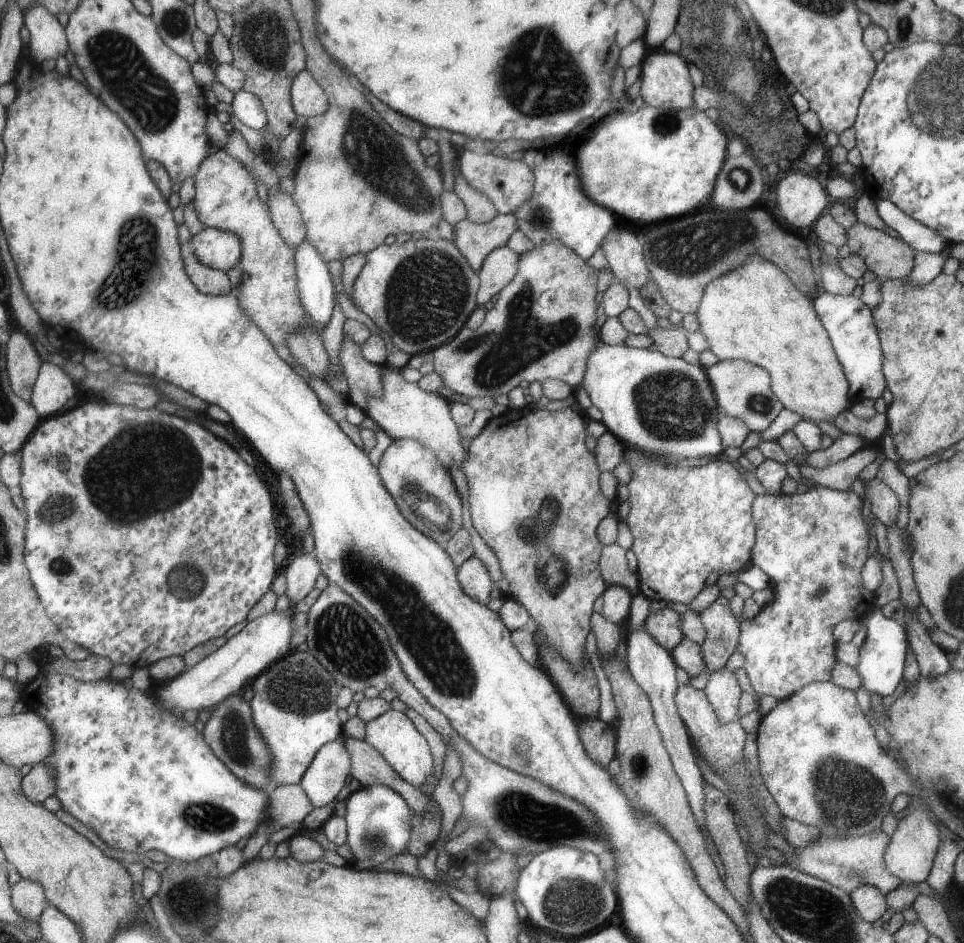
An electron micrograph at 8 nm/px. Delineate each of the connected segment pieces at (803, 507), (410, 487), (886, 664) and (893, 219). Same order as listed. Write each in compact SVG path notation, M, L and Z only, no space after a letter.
M814 485L806 492L794 493L793 495L758 495L755 498L754 510L752 511L752 518L755 521L755 533L756 540L754 546L754 553L751 556L751 563L760 567L769 576L770 585L774 592L774 600L767 607L761 608L758 614L751 619L744 619L740 623L741 635L739 643L737 644L737 650L744 656L744 669L747 672L750 682L753 684L754 690L759 696L770 695L774 696L780 702L786 700L786 698L792 696L800 689L804 688L810 683L824 682L831 680L831 668L834 664L834 650L836 650L836 640L834 640L833 630L838 622L846 619L858 619L858 614L862 616L862 612L866 614L866 610L870 608L870 604L866 600L862 600L862 578L860 578L860 572L862 572L862 566L864 562L868 560L868 529L864 518L862 518L862 498L852 489L849 491L841 491L825 486Z
M405 438L393 439L382 453L377 467L384 486L408 522L443 547L462 528L462 502L444 465L436 451L420 441Z
M876 607L867 620L866 632L866 638L859 648L859 664L856 670L859 671L861 686L869 694L880 694L884 698L894 693L903 680L908 653L906 626L886 617L881 607Z
M886 199L875 200L878 214L888 228L895 230L899 238L907 242L916 252L940 253L946 246L945 238L930 227L910 218L903 210Z

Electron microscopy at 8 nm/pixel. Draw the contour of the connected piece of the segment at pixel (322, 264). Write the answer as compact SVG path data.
M308 238L295 248L295 261L300 302L317 326L316 330L322 330L336 306L336 281L328 269L328 262Z

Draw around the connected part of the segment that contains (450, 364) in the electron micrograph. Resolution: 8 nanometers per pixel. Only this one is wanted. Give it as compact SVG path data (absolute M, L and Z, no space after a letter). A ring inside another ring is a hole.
M556 241L535 245L532 250L523 252L519 256L517 275L498 293L500 297L492 309L485 314L485 319L482 321L482 324L476 330L469 329L467 325L464 325L463 329L460 330L455 337L452 337L446 344L440 345L429 353L434 370L442 377L444 385L464 397L476 398L488 396L488 398L495 399L499 394L508 394L510 390L519 386L522 380L527 380L531 383L534 381L542 382L546 379L558 379L576 388L582 384L587 372L587 358L602 345L599 336L600 329L595 326L596 318L598 318L598 306L596 306L596 302L594 302L594 300L596 300L596 294L598 294L598 292L596 292L596 269L590 268L590 266L582 260L582 257L575 253L575 250L566 246L565 243Z

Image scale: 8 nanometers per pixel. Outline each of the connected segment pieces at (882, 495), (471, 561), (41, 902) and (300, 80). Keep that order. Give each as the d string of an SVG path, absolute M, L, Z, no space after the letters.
M877 476L863 482L868 484L873 514L887 527L894 525L897 522L900 508L899 496Z
M476 556L470 557L459 566L459 582L463 585L463 591L470 598L476 599L485 605L491 600L490 592L496 587L492 581L488 568Z
M30 879L13 885L13 903L16 910L33 923L39 922L50 904L45 886Z
M303 70L295 77L291 86L291 101L295 113L307 118L326 113L330 106L327 94L309 70Z

